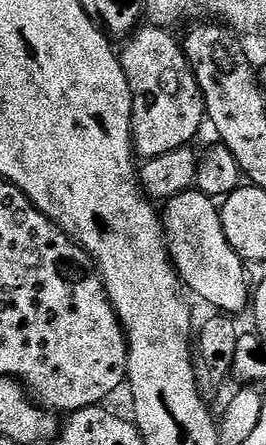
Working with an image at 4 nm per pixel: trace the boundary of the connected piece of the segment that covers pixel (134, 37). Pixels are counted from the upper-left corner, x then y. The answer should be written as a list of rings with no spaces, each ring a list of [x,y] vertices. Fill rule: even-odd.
[[[154,23],[145,25],[136,28],[121,49],[125,79],[129,79],[133,99],[131,134],[135,152],[143,159],[190,146],[199,128],[204,127],[207,115],[202,91],[187,61],[184,46],[178,40],[175,42],[171,34],[174,32]]]

